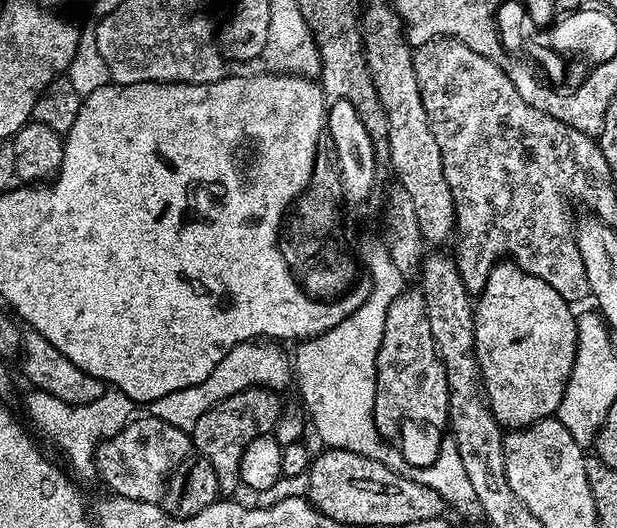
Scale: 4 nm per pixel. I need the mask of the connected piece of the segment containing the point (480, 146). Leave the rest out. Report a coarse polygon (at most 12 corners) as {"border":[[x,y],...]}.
{"border":[[413,53],[470,294],[508,258],[590,295],[565,195],[601,149],[496,59]]}

